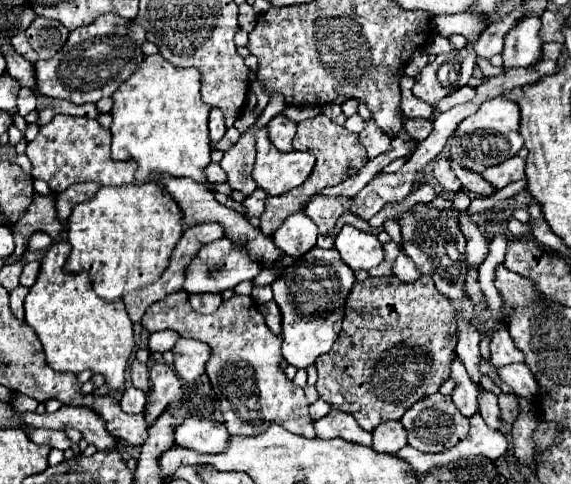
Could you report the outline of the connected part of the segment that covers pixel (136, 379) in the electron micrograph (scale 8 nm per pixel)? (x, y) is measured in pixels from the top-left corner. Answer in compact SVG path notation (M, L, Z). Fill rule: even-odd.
M134 360L130 364L130 378L132 384L140 390L144 390L146 394L150 394L150 382L148 382L148 364L142 364L138 360Z

